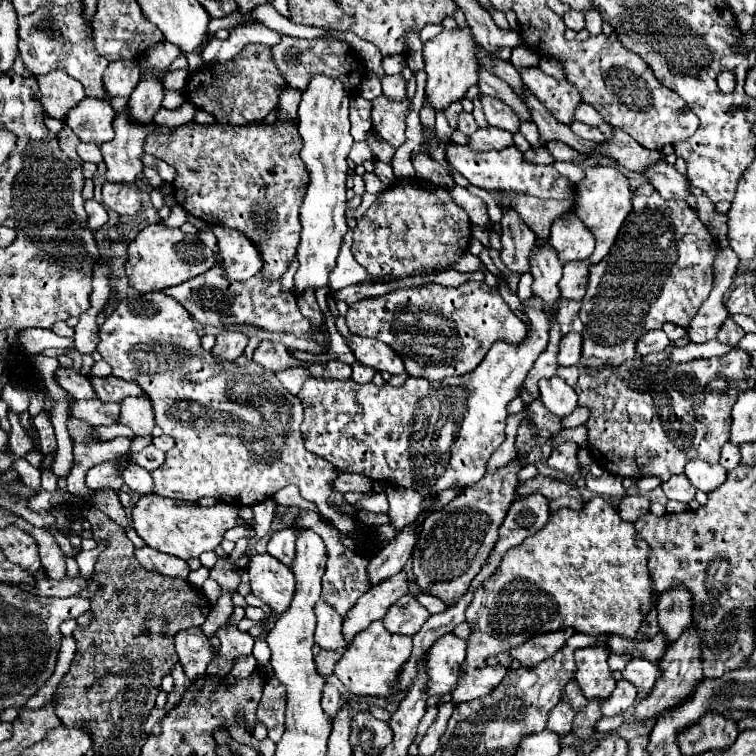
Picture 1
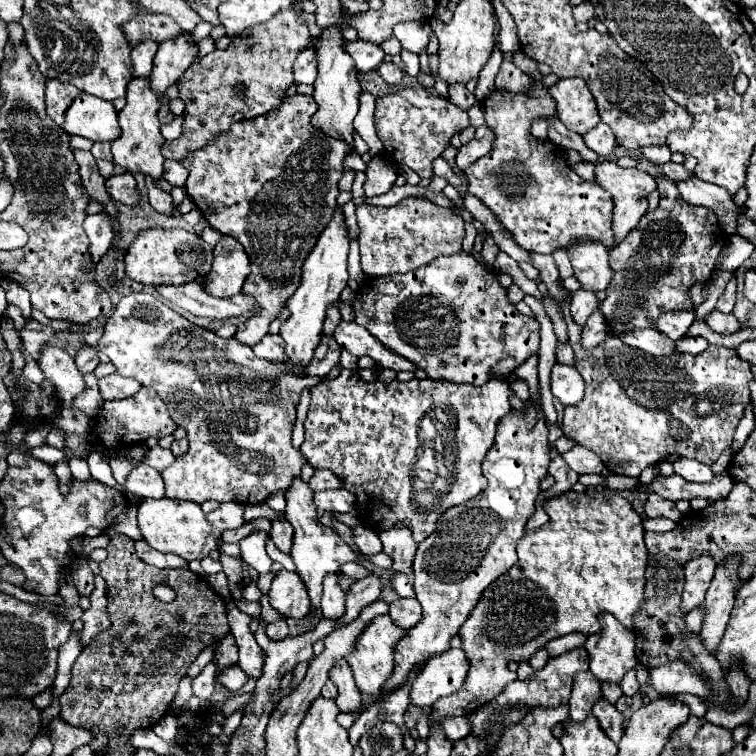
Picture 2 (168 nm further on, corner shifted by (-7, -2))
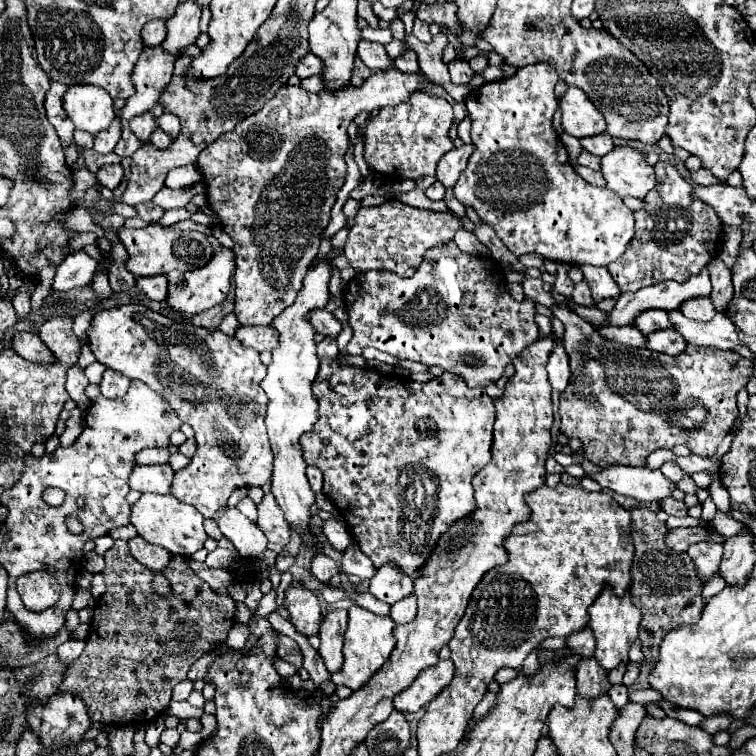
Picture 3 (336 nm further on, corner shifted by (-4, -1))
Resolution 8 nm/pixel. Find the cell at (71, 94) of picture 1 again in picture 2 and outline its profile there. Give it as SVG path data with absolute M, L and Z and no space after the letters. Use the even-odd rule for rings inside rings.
M47 80L47 114L53 122L59 126L65 122L65 110L71 106L71 102L79 96L79 90L71 84L63 84L59 80Z

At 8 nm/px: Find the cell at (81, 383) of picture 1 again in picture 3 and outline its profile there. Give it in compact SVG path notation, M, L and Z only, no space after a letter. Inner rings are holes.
M16 333L12 347L18 351L22 359L28 359L32 363L40 363L40 365L56 363L52 351L48 351L46 343L36 333Z

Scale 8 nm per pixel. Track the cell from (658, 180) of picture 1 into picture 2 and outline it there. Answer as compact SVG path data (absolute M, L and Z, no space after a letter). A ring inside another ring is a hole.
M699 178L681 180L681 182L677 182L677 188L679 188L685 202L713 210L727 234L737 232L737 220L741 214L745 214L745 206L737 206L733 202L731 192L727 192L721 186L699 180Z

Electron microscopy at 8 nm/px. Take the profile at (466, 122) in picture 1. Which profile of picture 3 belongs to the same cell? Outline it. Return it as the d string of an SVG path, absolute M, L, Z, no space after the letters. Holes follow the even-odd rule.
M416 91L408 101L396 107L382 107L378 115L368 123L368 139L364 147L364 159L380 175L392 175L392 167L400 177L418 179L434 175L436 165L454 143L448 137L452 125L452 105L444 97L436 97L424 91Z

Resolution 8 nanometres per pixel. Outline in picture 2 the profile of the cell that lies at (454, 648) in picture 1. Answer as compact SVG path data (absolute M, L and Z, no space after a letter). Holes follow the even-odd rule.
M451 648L431 658L411 684L411 704L431 706L435 700L459 692L467 676L467 658L461 648Z

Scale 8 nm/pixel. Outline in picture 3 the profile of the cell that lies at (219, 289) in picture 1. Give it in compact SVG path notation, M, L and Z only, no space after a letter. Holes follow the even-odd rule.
M164 275L154 277L142 277L138 279L138 287L142 293L154 301L164 301L164 295L168 295L168 279Z

